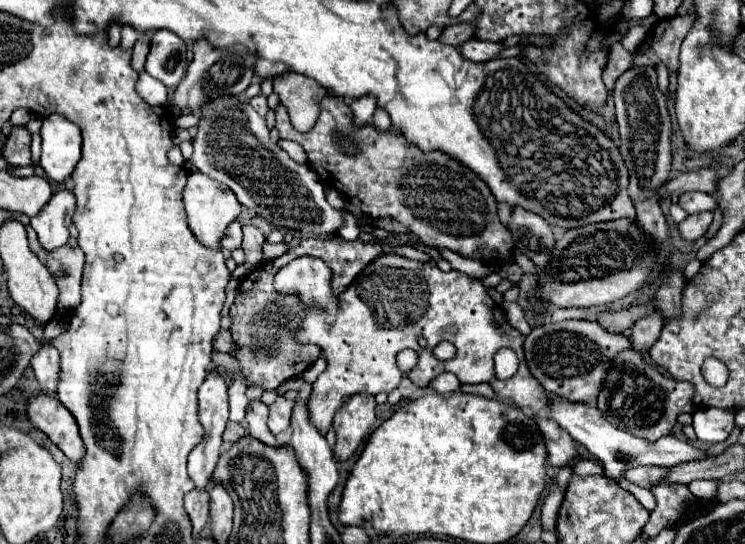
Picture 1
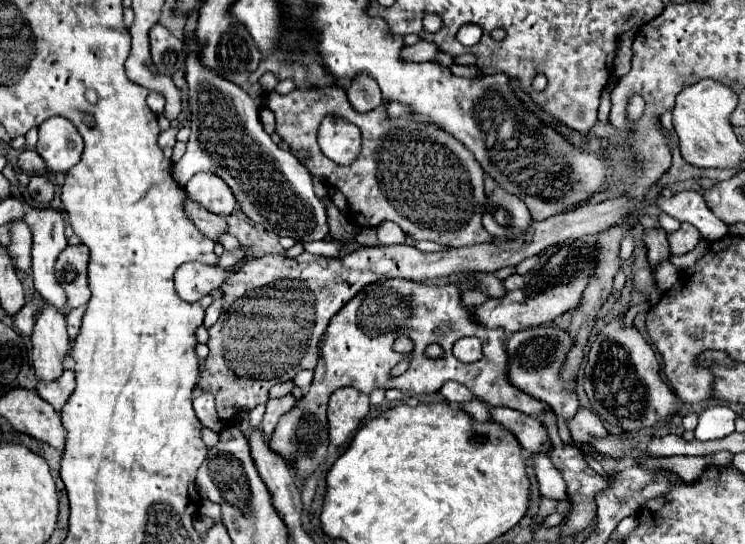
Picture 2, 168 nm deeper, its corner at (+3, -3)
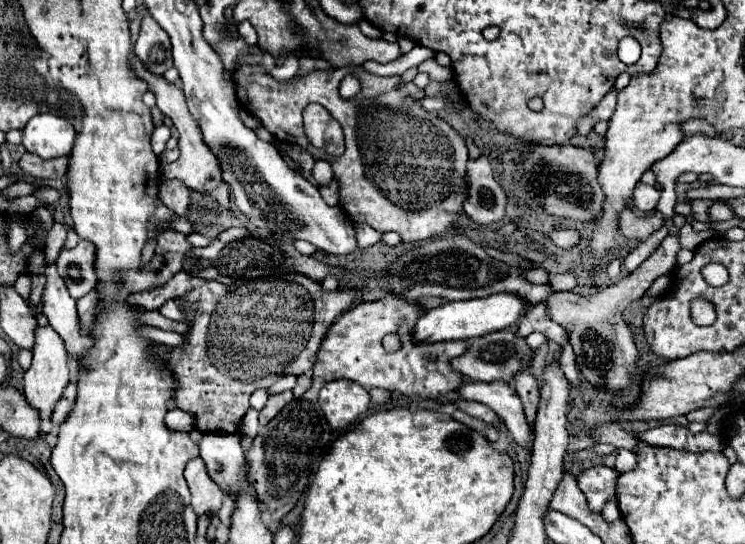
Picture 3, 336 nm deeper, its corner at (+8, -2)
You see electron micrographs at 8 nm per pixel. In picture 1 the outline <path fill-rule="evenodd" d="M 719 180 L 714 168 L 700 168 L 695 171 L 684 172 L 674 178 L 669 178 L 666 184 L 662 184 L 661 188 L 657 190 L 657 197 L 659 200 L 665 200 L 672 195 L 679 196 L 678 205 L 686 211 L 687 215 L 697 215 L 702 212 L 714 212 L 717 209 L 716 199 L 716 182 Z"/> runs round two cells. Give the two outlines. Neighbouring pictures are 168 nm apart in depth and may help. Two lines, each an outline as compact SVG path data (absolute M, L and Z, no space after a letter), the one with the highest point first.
M700 168L684 172L677 177L669 178L666 184L662 184L657 190L657 197L659 200L665 200L665 198L670 199L672 195L680 196L690 191L714 194L718 180L719 174L714 168Z
M690 191L679 196L678 205L687 215L697 215L702 212L714 212L717 209L714 194Z

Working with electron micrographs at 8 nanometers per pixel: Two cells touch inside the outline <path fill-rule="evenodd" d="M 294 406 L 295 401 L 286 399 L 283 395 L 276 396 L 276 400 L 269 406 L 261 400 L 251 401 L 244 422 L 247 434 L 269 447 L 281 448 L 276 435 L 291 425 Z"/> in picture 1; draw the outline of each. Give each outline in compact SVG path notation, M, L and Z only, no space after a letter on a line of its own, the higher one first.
M283 395L276 396L276 400L269 405L267 424L273 435L278 435L291 425L291 415L294 406L295 401L286 399Z
M261 400L251 401L244 422L247 434L269 447L281 448L282 445L276 440L277 437L269 430L267 419L269 419L269 406L264 405Z

